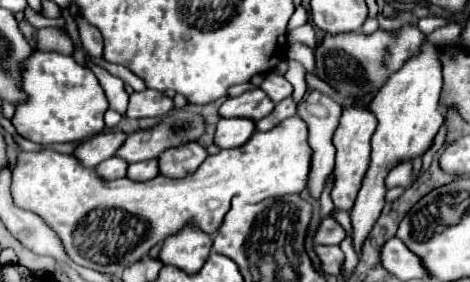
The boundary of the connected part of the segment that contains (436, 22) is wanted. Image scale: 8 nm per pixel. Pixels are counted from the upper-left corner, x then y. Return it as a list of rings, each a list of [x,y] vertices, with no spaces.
[[[428,17],[418,20],[418,28],[424,32],[424,34],[430,34],[432,30],[436,30],[450,22],[449,18],[442,17]]]

